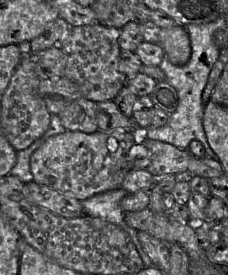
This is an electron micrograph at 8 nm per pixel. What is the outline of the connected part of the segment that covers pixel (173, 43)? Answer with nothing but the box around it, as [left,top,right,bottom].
[158,25,191,66]

